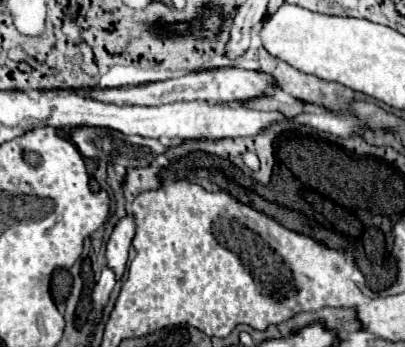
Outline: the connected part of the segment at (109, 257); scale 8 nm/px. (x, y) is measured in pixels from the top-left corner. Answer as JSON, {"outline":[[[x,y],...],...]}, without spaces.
{"outline":[[[128,214],[126,218],[122,218],[108,244],[106,244],[106,266],[114,272],[116,280],[120,280],[126,272],[126,262],[128,262],[128,250],[134,238],[134,224],[132,224],[132,214]]]}

